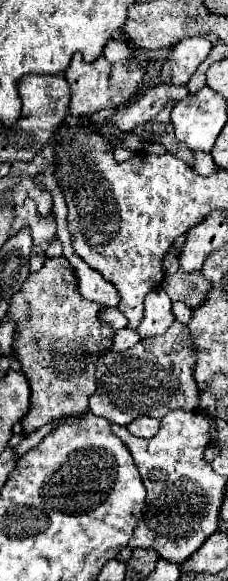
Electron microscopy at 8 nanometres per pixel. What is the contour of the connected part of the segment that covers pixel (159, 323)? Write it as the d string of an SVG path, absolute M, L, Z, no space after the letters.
M162 289L150 291L146 295L144 319L138 327L138 335L162 335L172 325L175 317L172 313L172 301Z

